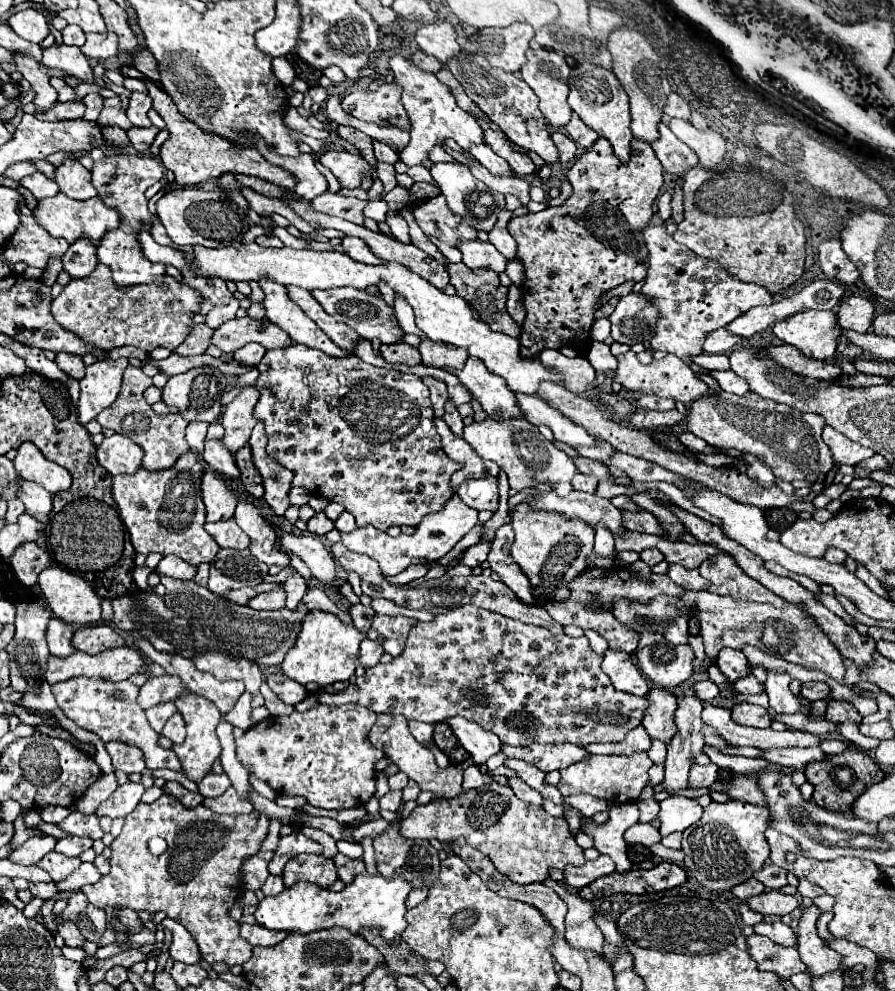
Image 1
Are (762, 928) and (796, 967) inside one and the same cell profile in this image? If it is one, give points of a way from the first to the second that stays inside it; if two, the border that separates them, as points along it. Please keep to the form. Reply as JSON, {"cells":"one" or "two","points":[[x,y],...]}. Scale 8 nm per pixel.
{"cells":"two","points":[[755,933],[768,937],[773,943],[778,943],[780,946],[783,947],[796,946]]}

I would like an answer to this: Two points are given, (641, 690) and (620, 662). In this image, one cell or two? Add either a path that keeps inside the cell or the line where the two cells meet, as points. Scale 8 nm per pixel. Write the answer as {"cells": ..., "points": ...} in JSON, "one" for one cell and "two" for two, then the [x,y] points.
{"cells":"one","points":[[642,689]]}

